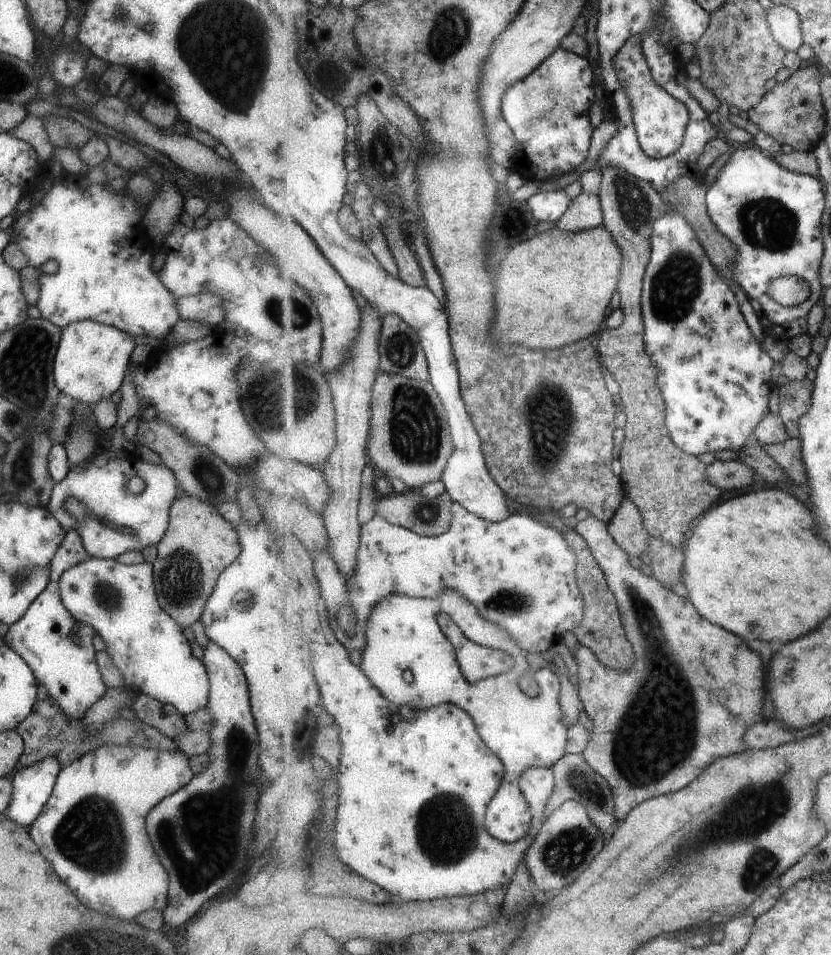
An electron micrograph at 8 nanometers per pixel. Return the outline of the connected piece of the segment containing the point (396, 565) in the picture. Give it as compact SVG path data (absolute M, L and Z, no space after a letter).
M453 503L452 515L452 528L438 537L425 537L407 527L389 522L382 516L374 515L362 525L358 567L353 577L346 577L341 572L329 548L311 555L330 618L334 620L342 605L355 602L356 631L353 638L342 634L332 622L334 633L346 644L347 650L353 650L353 654L362 654L368 643L366 630L373 607L393 593L413 598L437 598L441 596L443 588L453 588L479 609L489 622L505 627L523 650L533 654L549 650L553 642L562 642L561 638L567 632L573 634L582 625L586 608L584 594L576 581L578 558L576 550L562 531L522 514L511 515L500 523L492 523L469 512L459 503Z

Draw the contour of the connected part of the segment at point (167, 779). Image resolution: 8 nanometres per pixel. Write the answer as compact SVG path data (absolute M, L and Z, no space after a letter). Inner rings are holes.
M99 745L77 760L61 767L52 793L37 818L30 824L29 836L55 874L89 908L130 921L147 908L162 910L168 897L168 876L159 862L145 830L145 814L163 798L186 785L195 773L181 751L145 747Z

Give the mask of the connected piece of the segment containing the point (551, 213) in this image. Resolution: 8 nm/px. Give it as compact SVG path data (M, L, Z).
M562 190L537 191L531 195L527 202L537 216L539 222L559 222L561 217L569 210L569 196Z

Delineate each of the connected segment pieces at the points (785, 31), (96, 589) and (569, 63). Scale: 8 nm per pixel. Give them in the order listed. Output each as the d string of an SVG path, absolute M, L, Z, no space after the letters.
M774 4L768 9L768 21L774 37L785 50L796 51L803 46L802 22L796 10L790 6Z
M86 554L79 564L63 571L57 579L60 601L77 624L92 626L95 634L105 641L105 651L122 674L125 687L133 694L157 699L161 705L171 704L184 717L206 706L210 684L204 664L191 655L182 628L158 605L152 576L152 564L146 561L122 565L115 559L98 559Z
M560 47L537 70L506 90L501 116L517 134L514 166L525 180L549 181L587 160L594 128L589 118L589 106L595 98L593 82L595 76L587 57Z

